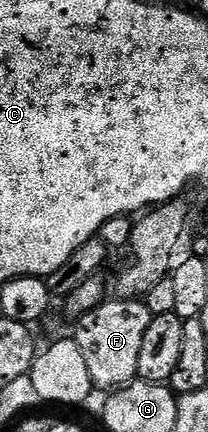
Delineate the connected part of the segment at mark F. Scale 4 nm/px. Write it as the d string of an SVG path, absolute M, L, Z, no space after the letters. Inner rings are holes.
M119 297L107 298L87 315L77 316L78 328L72 332L72 338L76 345L80 345L80 353L84 353L84 362L88 364L88 377L92 377L95 388L117 389L138 379L140 345L154 317L141 298Z

